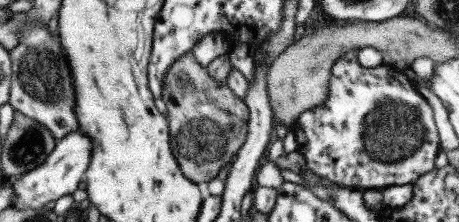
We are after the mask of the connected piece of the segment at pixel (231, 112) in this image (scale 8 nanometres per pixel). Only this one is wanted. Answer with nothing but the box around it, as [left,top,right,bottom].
[161,52,249,184]

